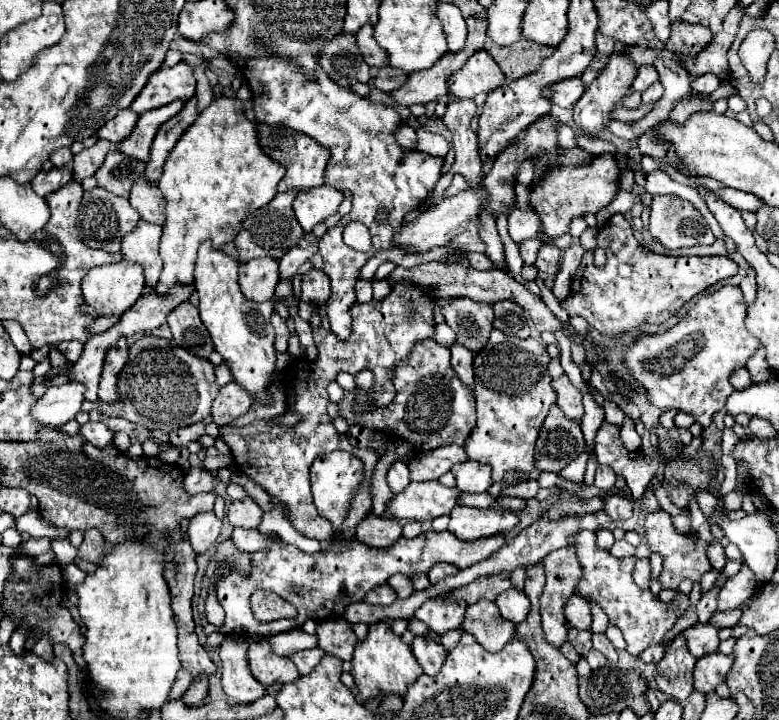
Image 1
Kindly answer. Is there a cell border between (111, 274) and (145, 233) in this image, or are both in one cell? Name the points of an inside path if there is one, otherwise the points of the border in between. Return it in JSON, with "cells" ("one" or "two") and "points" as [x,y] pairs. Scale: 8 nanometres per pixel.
{"cells":"two","points":[[123,258],[126,261],[137,263],[142,268],[142,273],[145,277],[145,292]]}

